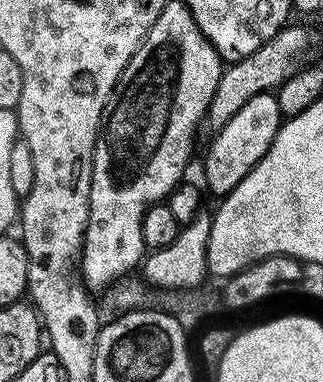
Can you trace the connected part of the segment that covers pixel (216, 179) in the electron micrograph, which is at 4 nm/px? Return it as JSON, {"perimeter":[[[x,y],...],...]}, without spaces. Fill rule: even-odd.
{"perimeter":[[[276,93],[260,94],[247,100],[247,104],[239,108],[239,112],[213,136],[213,143],[205,154],[204,185],[207,190],[209,185],[210,192],[217,194],[216,196],[224,196],[233,191],[251,173],[255,164],[259,164],[259,160],[267,156],[282,125],[283,115],[277,103]]]}

